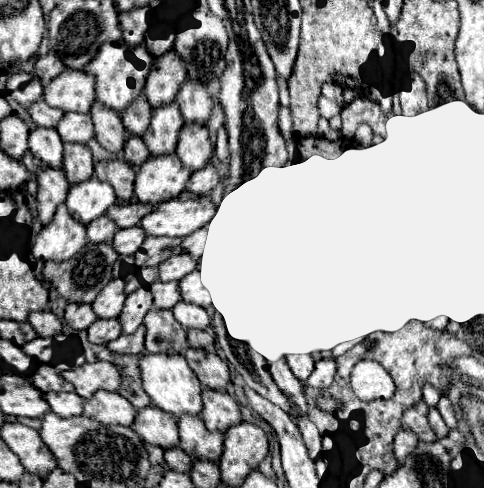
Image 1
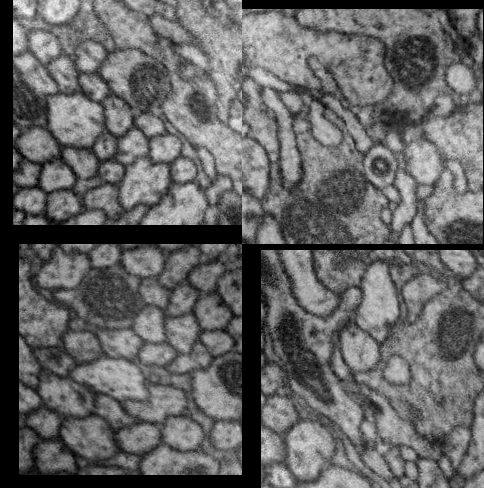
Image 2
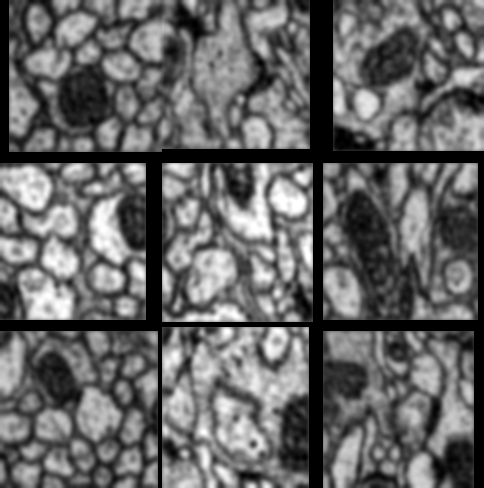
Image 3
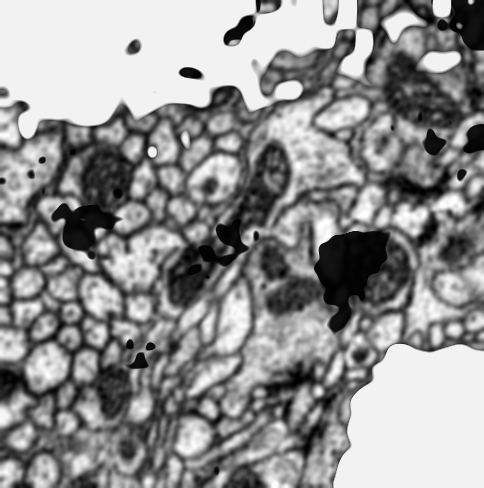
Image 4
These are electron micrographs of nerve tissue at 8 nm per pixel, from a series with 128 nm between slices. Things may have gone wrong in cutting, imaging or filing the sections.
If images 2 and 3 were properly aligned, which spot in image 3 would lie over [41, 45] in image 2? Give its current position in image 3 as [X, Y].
[103, 341]

